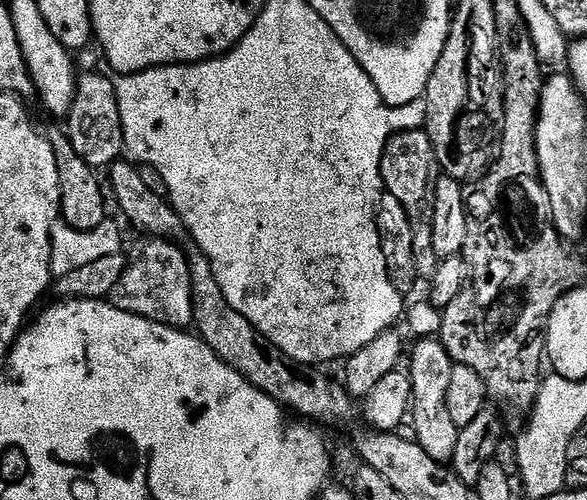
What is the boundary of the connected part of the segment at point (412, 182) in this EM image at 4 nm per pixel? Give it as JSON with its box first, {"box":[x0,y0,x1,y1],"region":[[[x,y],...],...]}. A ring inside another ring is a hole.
{"box":[382,129,442,269],"region":[[[425,129],[399,131],[387,141],[382,158],[382,185],[388,194],[400,201],[400,205],[404,205],[404,213],[408,213],[408,221],[412,225],[414,250],[418,252],[418,262],[427,269],[433,268],[436,263],[432,245],[432,217],[436,185],[442,174],[436,149],[432,149],[430,134]]]}

